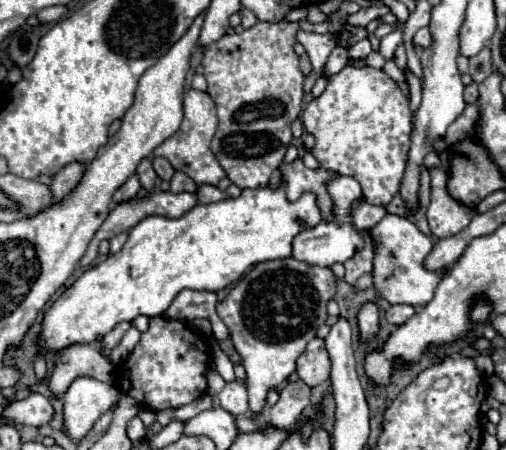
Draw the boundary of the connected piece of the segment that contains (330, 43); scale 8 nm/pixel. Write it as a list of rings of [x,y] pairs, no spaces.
[[[303,30],[297,32],[297,40],[305,46],[307,54],[309,54],[309,60],[313,64],[313,72],[311,76],[305,78],[305,92],[311,92],[327,56],[331,54],[331,50],[335,48],[335,36],[333,34],[307,34]]]

